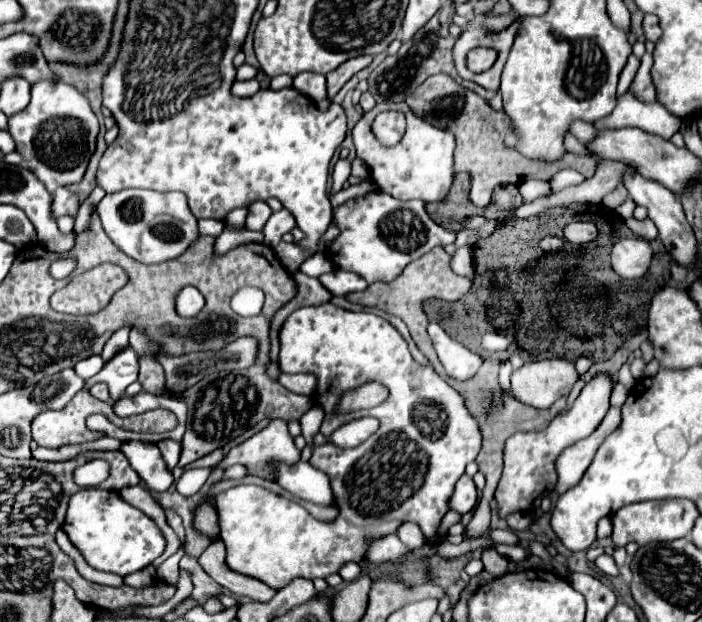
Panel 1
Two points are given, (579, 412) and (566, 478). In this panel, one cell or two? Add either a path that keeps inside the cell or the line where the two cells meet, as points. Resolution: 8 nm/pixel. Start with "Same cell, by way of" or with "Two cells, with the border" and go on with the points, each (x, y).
Two cells, with the border (554, 490), (557, 481), (555, 470), (557, 456), (567, 446), (572, 446), (579, 440), (587, 439), (587, 436), (590, 436), (603, 421), (610, 407)

